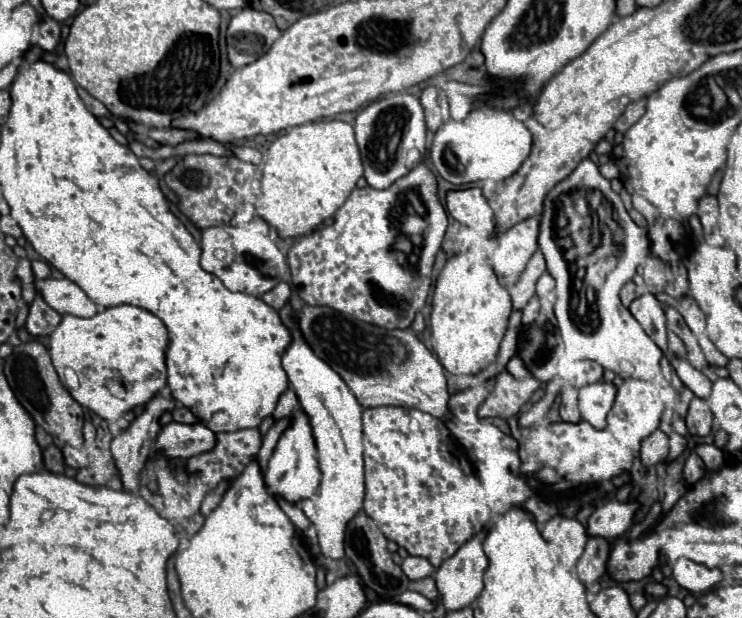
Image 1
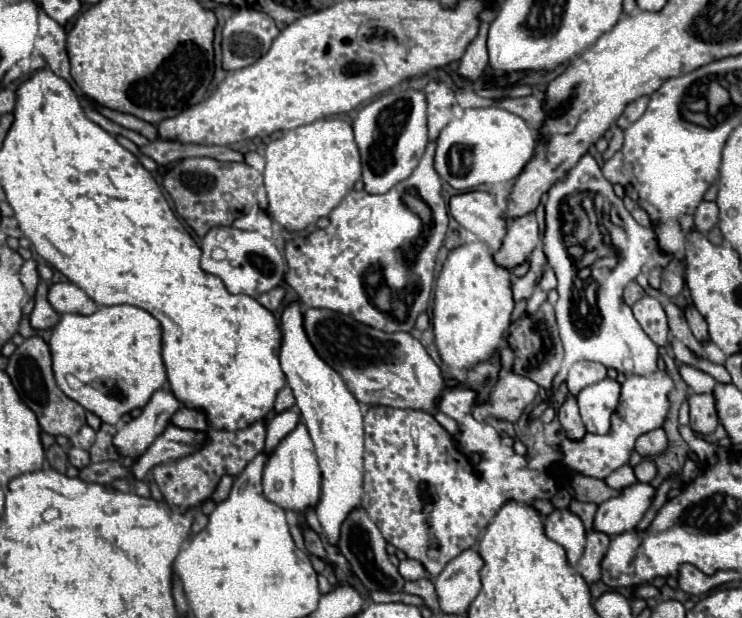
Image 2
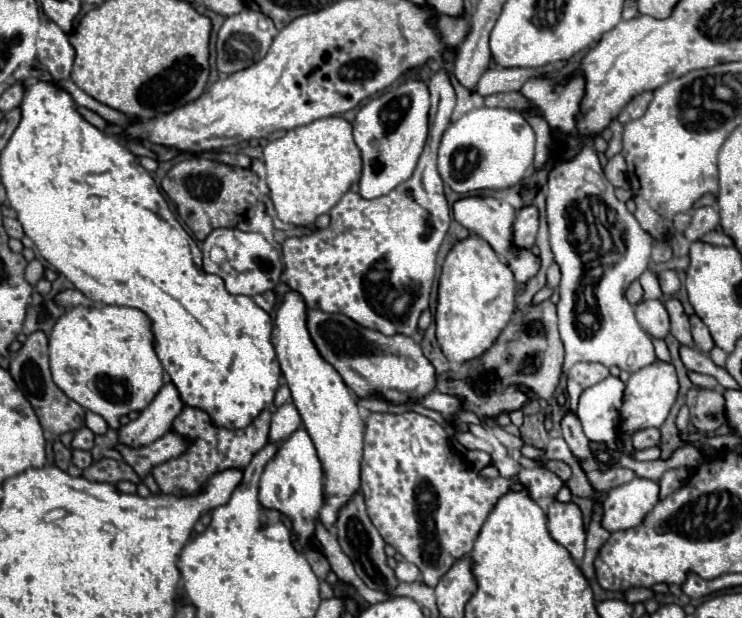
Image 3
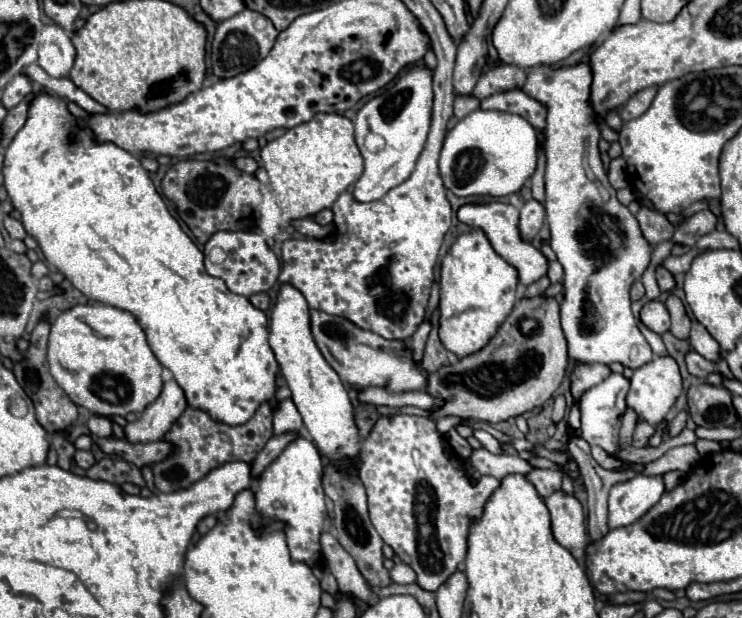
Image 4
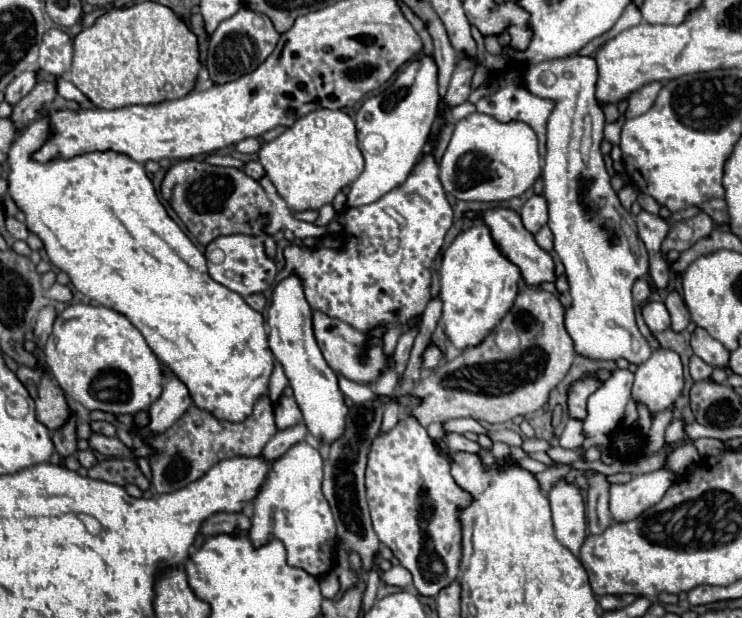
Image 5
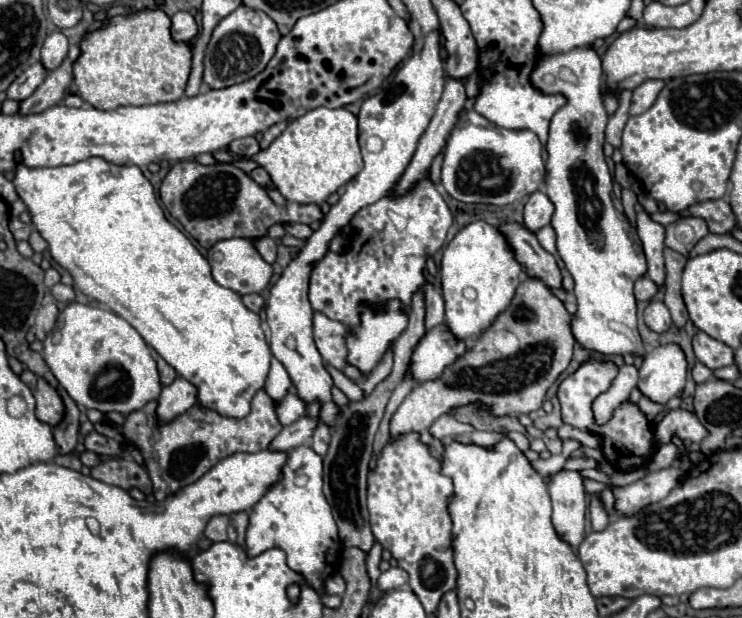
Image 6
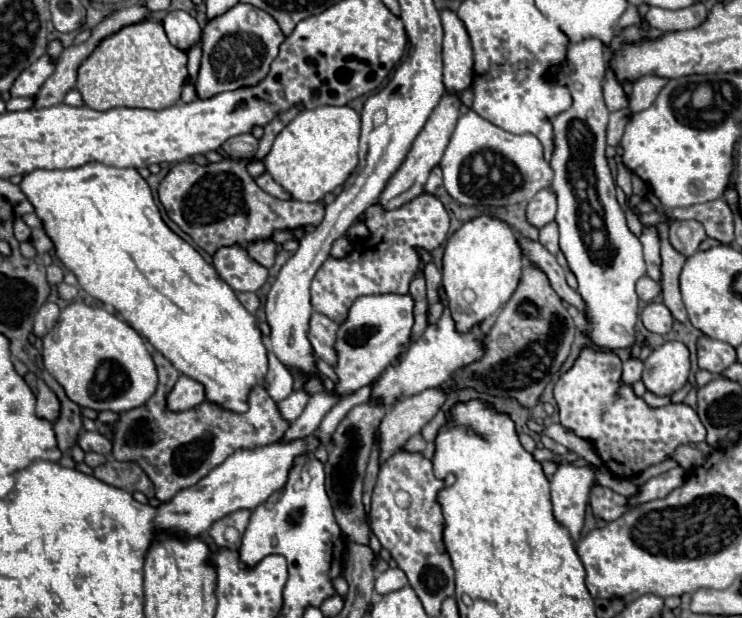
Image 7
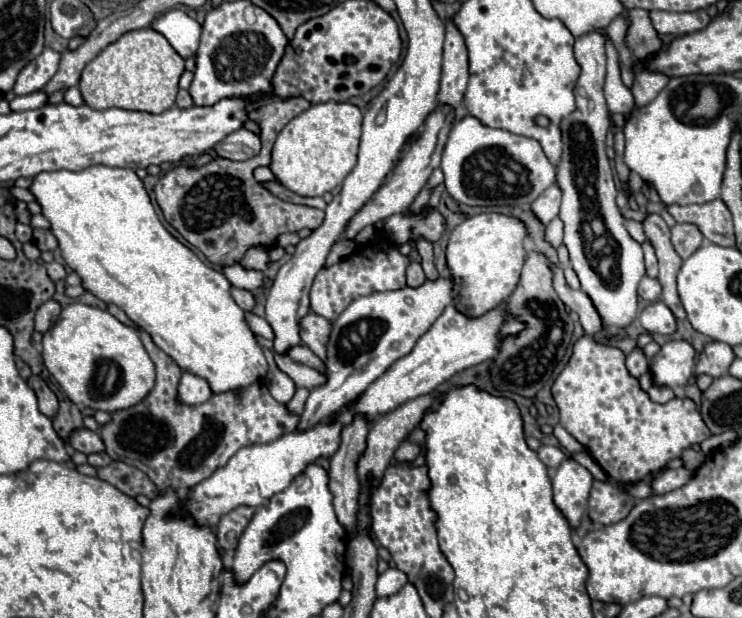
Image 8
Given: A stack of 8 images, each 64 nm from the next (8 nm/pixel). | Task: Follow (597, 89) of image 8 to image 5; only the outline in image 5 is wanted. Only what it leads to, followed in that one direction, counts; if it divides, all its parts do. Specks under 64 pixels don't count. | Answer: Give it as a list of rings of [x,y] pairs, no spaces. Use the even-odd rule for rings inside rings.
[[[566,56],[566,58],[556,58],[556,60],[546,60],[546,62],[540,62],[532,64],[527,67],[524,72],[524,80],[526,80],[526,88],[541,98],[550,98],[556,102],[554,106],[554,112],[550,114],[550,120],[548,120],[548,152],[546,152],[546,162],[544,162],[544,198],[548,202],[548,226],[550,230],[554,232],[554,250],[556,254],[560,256],[564,268],[566,268],[566,276],[568,276],[568,282],[570,282],[570,294],[572,294],[572,306],[566,310],[566,330],[570,334],[570,338],[574,340],[574,350],[576,354],[582,354],[582,356],[588,356],[588,358],[596,358],[596,360],[618,360],[618,358],[626,358],[630,360],[632,364],[642,364],[644,360],[648,360],[652,348],[650,344],[646,342],[646,338],[640,334],[638,326],[636,326],[636,314],[634,314],[634,300],[632,300],[632,284],[646,276],[648,272],[648,258],[642,258],[642,254],[646,254],[642,242],[638,242],[636,246],[632,246],[632,240],[628,236],[626,230],[632,230],[634,232],[634,220],[632,216],[622,208],[616,192],[612,190],[610,186],[610,176],[606,172],[606,166],[604,166],[604,158],[602,158],[602,152],[600,152],[600,142],[604,140],[604,126],[606,126],[606,118],[604,118],[604,112],[602,112],[602,106],[600,102],[596,100],[596,80],[598,80],[598,68],[596,68],[596,60],[592,56]]]

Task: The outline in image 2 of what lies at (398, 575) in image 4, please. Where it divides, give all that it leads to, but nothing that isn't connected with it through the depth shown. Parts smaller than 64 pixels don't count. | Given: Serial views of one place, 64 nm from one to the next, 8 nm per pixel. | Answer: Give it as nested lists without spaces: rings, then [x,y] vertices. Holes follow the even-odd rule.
[[[402,560],[398,566],[400,576],[404,576],[404,580],[418,580],[418,578],[426,578],[426,570],[422,568],[420,562],[416,560]]]

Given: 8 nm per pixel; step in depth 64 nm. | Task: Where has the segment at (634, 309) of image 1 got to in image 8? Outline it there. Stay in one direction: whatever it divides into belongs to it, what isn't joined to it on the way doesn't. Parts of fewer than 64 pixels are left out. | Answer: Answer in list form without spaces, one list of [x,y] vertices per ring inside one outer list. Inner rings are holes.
[[[662,300],[652,302],[642,310],[640,322],[650,334],[674,334],[676,332],[676,318]]]

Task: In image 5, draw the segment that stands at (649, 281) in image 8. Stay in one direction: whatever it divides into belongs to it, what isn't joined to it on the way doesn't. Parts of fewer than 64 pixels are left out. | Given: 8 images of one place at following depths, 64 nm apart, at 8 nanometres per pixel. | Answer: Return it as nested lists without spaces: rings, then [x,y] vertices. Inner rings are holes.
[[[648,278],[636,280],[632,292],[634,292],[634,300],[636,300],[636,302],[646,302],[646,300],[650,298],[650,294],[652,294],[652,286],[650,286]]]

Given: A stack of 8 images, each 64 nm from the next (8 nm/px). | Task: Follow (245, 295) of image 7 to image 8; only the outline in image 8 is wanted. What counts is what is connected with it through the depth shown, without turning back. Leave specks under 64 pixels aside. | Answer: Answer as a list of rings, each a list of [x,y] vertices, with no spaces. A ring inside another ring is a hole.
[[[230,288],[230,294],[232,294],[232,298],[234,298],[234,302],[242,308],[242,310],[246,310],[246,312],[250,312],[252,308],[254,308],[254,296],[248,292],[248,290],[242,290],[242,288]]]

